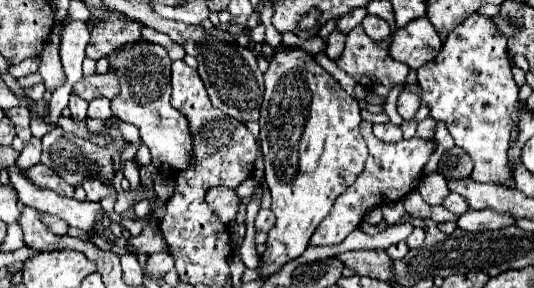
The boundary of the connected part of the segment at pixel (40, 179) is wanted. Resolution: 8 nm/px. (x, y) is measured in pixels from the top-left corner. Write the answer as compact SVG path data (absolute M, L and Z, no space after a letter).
M45 164L31 166L25 174L29 176L29 180L33 180L41 188L51 188L51 190L67 196L67 198L73 198L75 196L75 186L67 184L65 180L61 180L61 176L55 174L55 172L51 172L51 168L47 168Z

